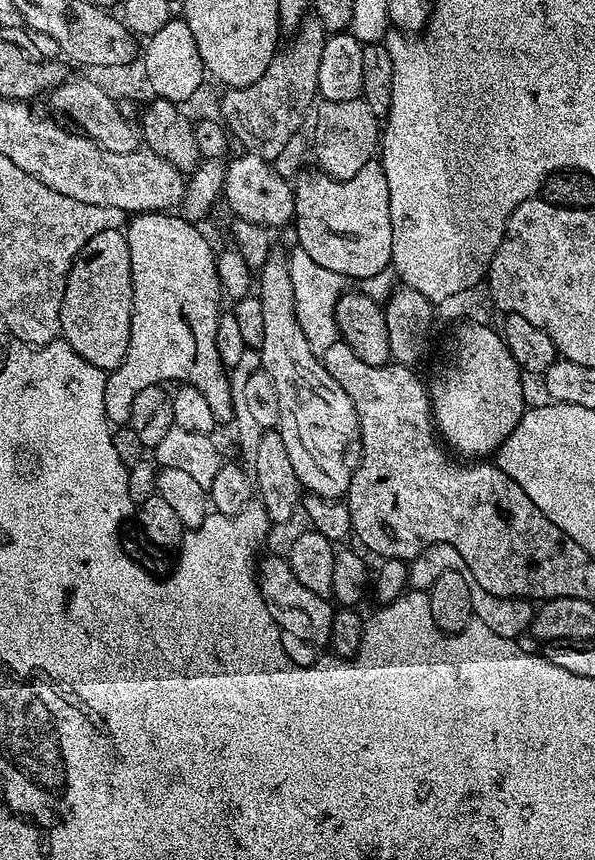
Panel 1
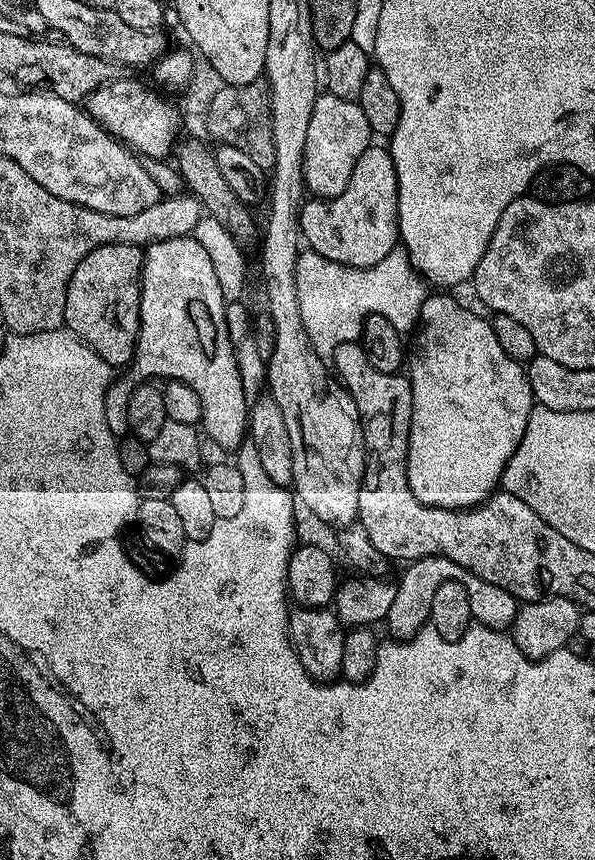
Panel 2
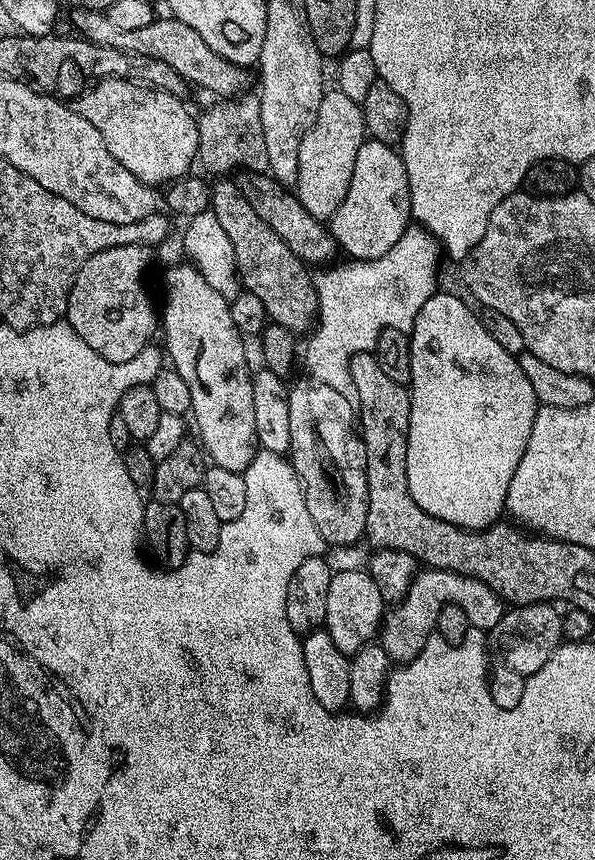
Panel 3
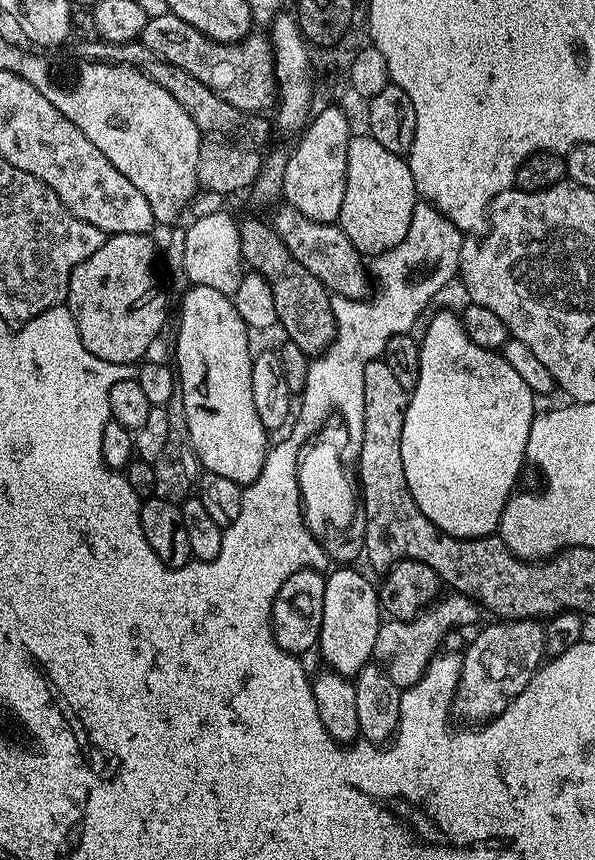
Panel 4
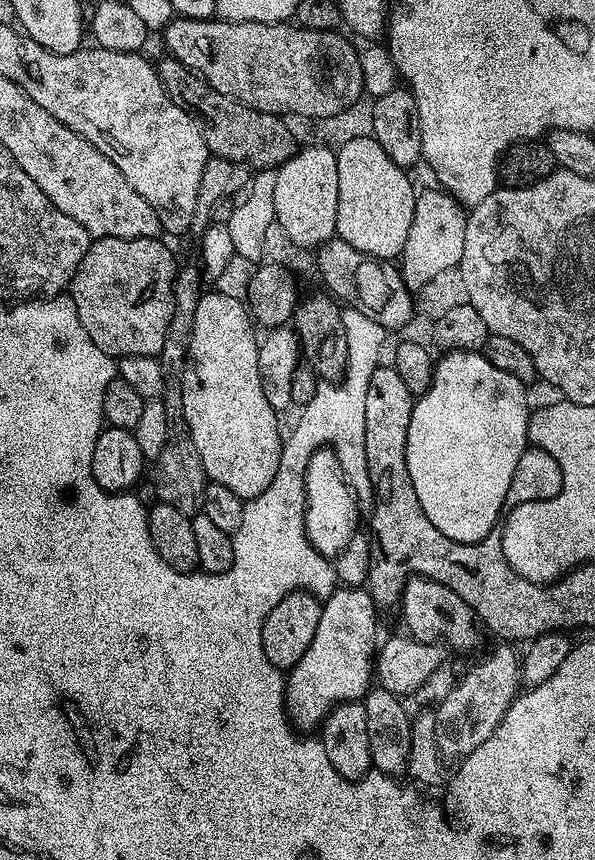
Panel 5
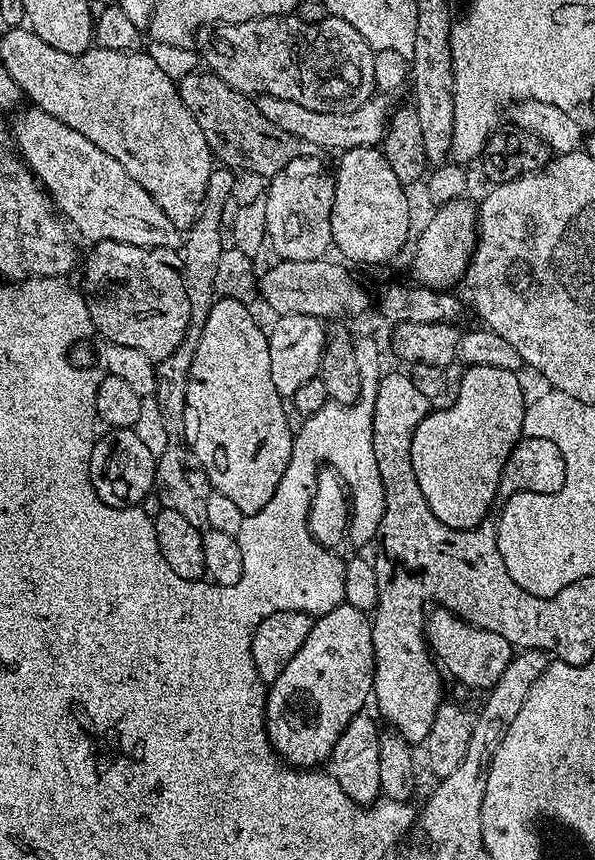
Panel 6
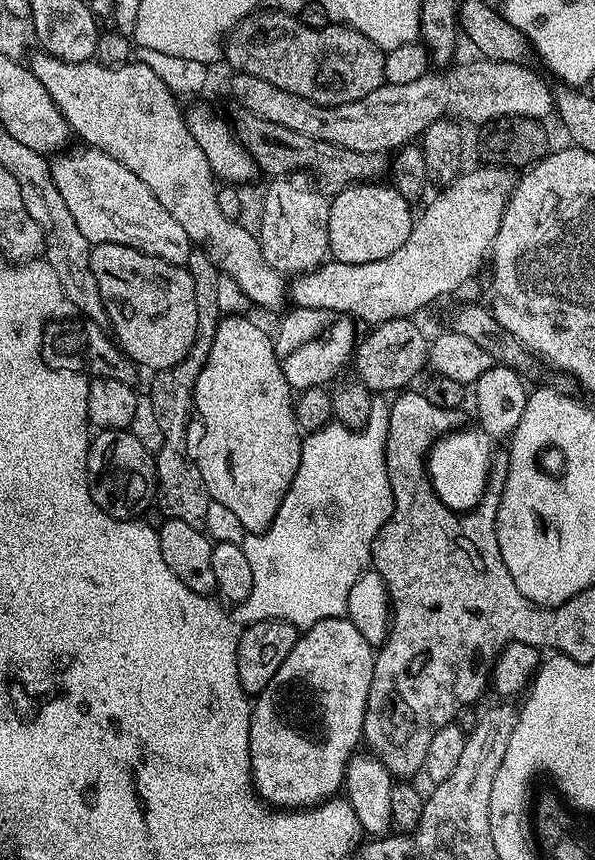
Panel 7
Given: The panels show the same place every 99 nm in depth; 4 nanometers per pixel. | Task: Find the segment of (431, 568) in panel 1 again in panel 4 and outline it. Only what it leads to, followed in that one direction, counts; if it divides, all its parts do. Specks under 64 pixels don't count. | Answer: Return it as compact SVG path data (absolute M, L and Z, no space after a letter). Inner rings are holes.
M453 591L452 596L441 595L440 601L432 602L419 614L413 615L408 620L385 619L378 630L378 638L374 642L372 655L375 663L380 664L394 682L402 690L414 686L428 669L428 663L433 656L441 651L443 636L452 629L459 629L464 624L472 624L479 618L482 608L471 596L464 596L458 591Z

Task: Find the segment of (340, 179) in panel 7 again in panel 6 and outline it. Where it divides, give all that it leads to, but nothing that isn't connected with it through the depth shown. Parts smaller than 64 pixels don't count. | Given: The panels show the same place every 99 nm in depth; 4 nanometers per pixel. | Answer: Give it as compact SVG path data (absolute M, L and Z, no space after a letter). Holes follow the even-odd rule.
M197 70L186 74L178 81L178 91L186 110L194 114L194 122L198 122L202 134L206 134L206 142L213 157L225 168L240 169L271 178L278 174L278 170L282 170L282 166L294 162L294 158L317 155L318 150L314 145L302 142L302 138L294 138L294 134L286 134L286 130L281 130L277 124L270 122L270 118L265 118L262 110L258 110L253 97L245 96L243 92L226 86L226 82L222 82L222 78L218 78L213 72Z

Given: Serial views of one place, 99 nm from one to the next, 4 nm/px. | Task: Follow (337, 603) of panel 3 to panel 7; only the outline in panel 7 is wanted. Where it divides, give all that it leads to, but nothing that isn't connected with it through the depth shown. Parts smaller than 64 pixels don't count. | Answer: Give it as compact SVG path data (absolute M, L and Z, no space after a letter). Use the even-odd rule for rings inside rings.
M347 615L326 618L314 626L303 629L302 634L297 635L294 650L286 654L286 662L278 666L278 674L270 678L266 690L262 690L255 697L252 705L252 717L250 718L250 766L252 767L252 787L256 789L257 796L265 804L276 810L295 810L298 808L311 808L317 804L331 801L335 792L339 793L344 787L344 775L348 769L348 758L361 747L364 734L364 719L366 718L366 702L370 694L370 682L374 678L374 666L376 665L376 652L374 646L362 638L358 626L348 619Z

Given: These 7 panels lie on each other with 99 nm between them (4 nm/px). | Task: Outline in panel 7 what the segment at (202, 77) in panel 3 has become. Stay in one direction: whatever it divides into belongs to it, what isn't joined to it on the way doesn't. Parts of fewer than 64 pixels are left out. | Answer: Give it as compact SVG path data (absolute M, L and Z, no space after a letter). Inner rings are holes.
M260 10L247 16L241 24L237 24L227 33L222 49L223 59L228 59L232 70L239 70L266 78L281 90L290 90L290 94L298 94L298 98L306 98L322 106L338 106L346 102L358 102L358 98L366 98L384 83L384 54L385 49L379 48L370 38L366 38L358 30L343 24L329 22L324 28L306 26L295 15L283 10Z

